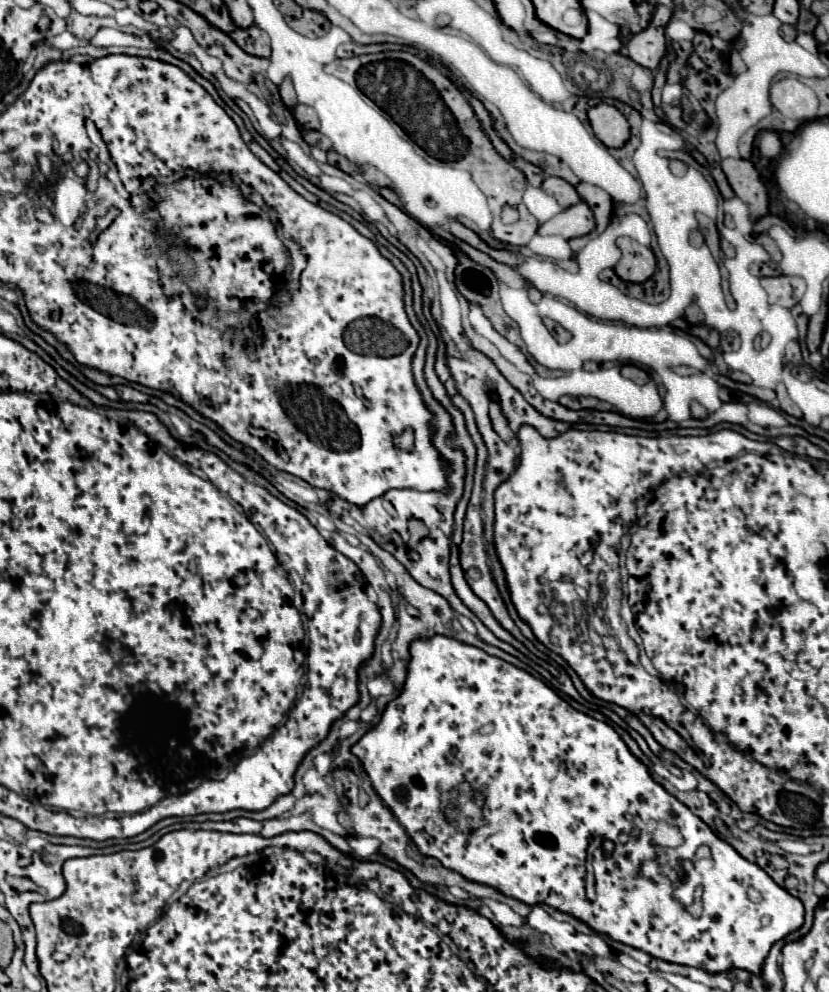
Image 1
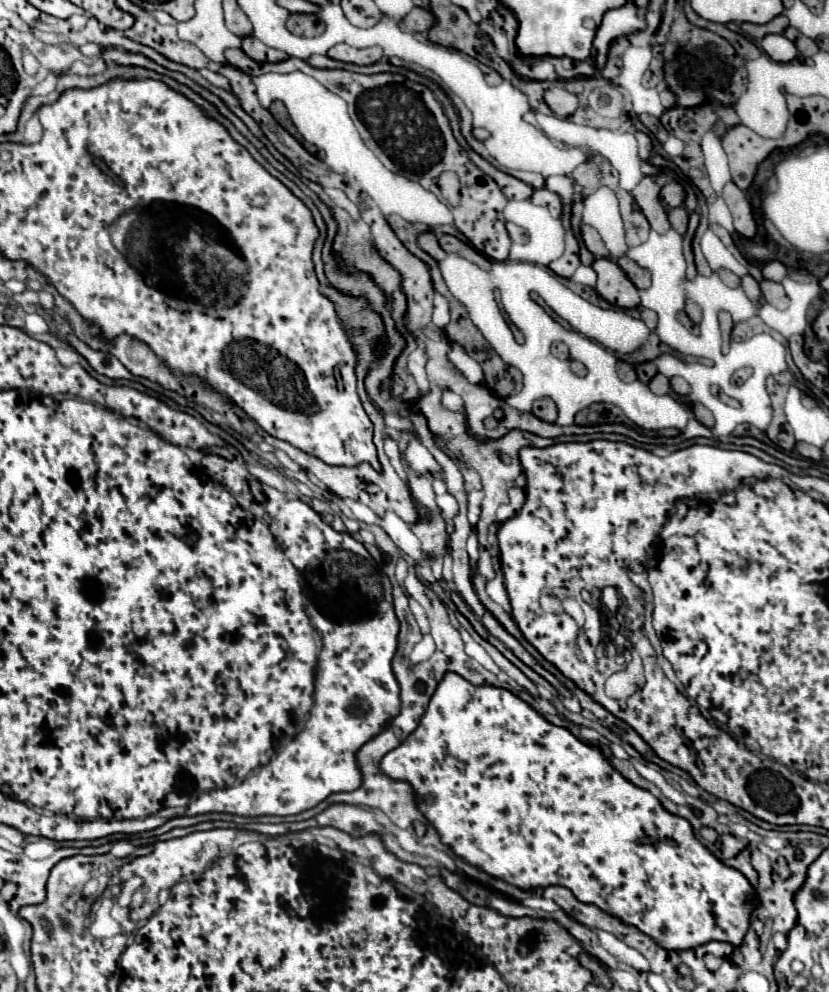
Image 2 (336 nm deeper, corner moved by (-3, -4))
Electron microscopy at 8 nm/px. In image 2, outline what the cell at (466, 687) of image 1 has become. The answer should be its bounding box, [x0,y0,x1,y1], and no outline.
[380,673,754,951]

